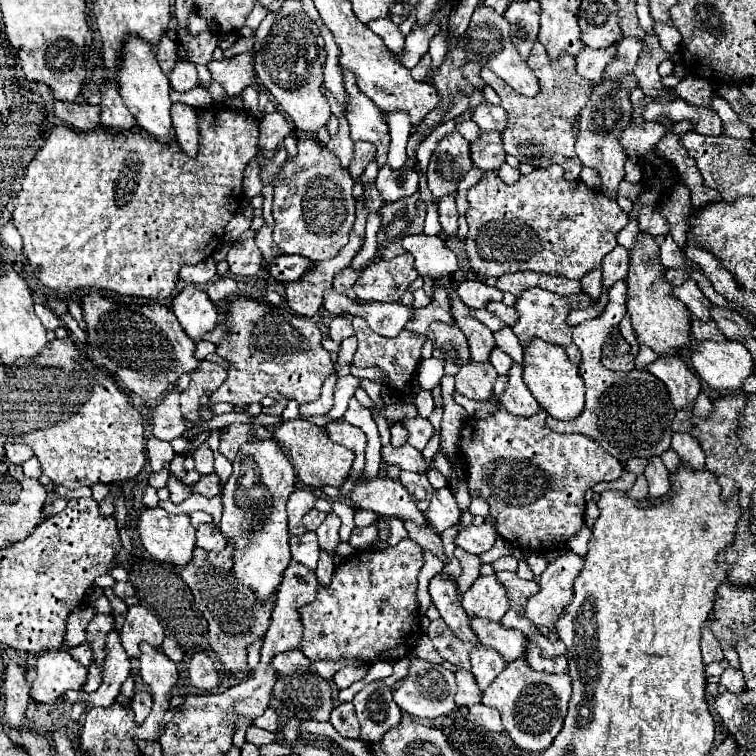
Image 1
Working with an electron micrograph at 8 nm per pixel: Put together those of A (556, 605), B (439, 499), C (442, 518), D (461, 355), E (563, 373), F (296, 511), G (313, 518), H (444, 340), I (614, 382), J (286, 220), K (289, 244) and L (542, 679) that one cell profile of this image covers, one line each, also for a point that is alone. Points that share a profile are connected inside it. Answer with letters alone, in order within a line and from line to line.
A
B C
D H
E
F
G
I
J K
L

